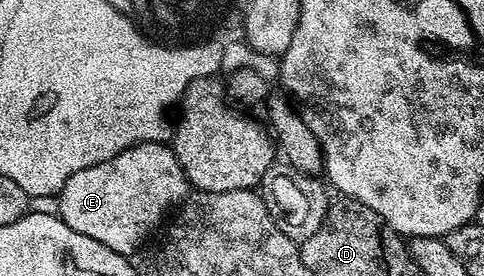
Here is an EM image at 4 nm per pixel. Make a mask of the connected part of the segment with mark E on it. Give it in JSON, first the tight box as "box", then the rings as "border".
{"box":[58,141,189,255],"border":[[[143,141],[114,154],[106,163],[70,175],[58,194],[58,215],[78,235],[90,235],[110,251],[132,255],[164,212],[175,210],[189,192],[188,180],[172,148],[158,141]]]}

